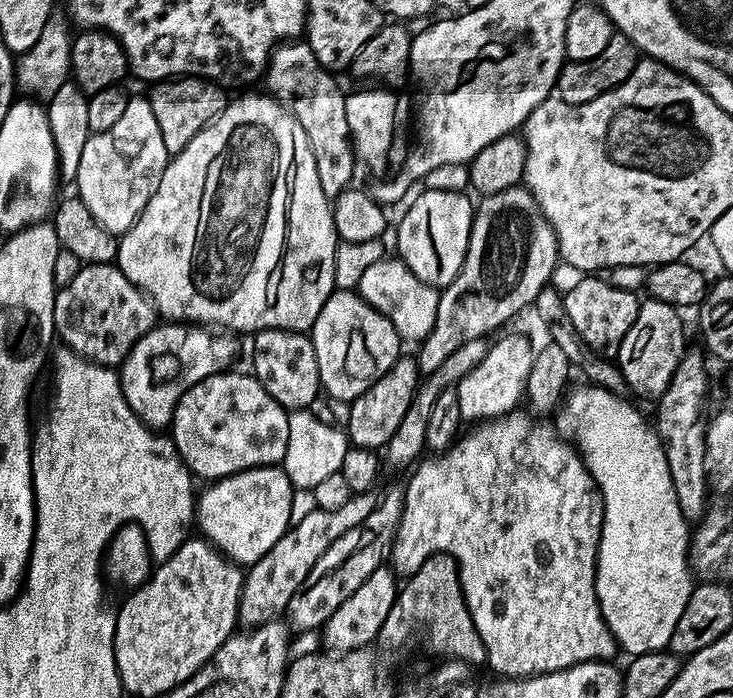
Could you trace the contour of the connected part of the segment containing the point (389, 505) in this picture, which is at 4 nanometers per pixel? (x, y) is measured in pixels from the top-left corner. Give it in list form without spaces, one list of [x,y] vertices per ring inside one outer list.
[[[398,482],[398,484],[390,485],[385,490],[384,497],[381,495],[377,499],[376,508],[370,510],[368,517],[362,522],[358,522],[358,526],[346,530],[346,534],[342,534],[342,538],[338,538],[328,547],[326,554],[322,554],[322,558],[315,563],[314,568],[307,575],[306,581],[298,588],[285,608],[287,623],[293,629],[301,628],[304,632],[310,631],[311,628],[323,629],[324,624],[327,622],[324,616],[327,616],[328,619],[332,617],[334,610],[338,610],[338,606],[342,606],[342,602],[346,598],[350,598],[350,594],[354,594],[354,590],[358,590],[358,586],[362,586],[362,582],[366,582],[366,578],[370,578],[370,574],[374,574],[374,570],[382,567],[386,557],[392,551],[392,543],[396,537],[398,522],[402,518],[403,505],[404,484]]]

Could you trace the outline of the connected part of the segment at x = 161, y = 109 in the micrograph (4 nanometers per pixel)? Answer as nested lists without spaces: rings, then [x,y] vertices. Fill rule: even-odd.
[[[182,76],[170,80],[161,80],[151,85],[152,93],[147,93],[150,110],[158,122],[162,133],[162,143],[166,145],[169,157],[177,156],[206,125],[215,120],[217,114],[228,105],[229,97],[219,84],[202,80],[198,76]]]

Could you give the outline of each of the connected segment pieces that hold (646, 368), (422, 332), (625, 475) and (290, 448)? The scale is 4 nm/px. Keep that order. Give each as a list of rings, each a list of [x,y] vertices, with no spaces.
[[[651,298],[640,300],[634,326],[630,326],[626,338],[622,338],[618,357],[622,374],[637,397],[640,395],[659,398],[670,386],[670,380],[678,370],[678,362],[686,351],[684,324],[679,315],[681,316],[681,313],[674,304]]]
[[[385,258],[368,267],[358,285],[358,295],[392,323],[401,341],[419,342],[426,339],[434,328],[434,318],[438,316],[440,292],[431,288],[410,266],[406,266],[398,258]]]
[[[587,382],[581,383],[581,385],[581,388],[576,388],[574,390],[572,388],[571,391],[569,391],[567,395],[563,397],[563,407],[561,407],[554,416],[554,427],[556,431],[564,437],[565,440],[575,445],[580,455],[583,456],[584,465],[588,467],[588,472],[594,478],[596,487],[600,489],[600,496],[604,500],[604,525],[602,526],[602,534],[600,535],[600,549],[598,550],[598,558],[596,559],[596,593],[598,594],[600,609],[604,615],[606,626],[611,630],[612,636],[616,639],[617,645],[619,645],[623,651],[625,648],[625,650],[628,651],[628,654],[631,654],[632,656],[641,656],[647,652],[658,652],[667,649],[668,643],[670,642],[670,634],[674,634],[674,626],[678,626],[678,618],[682,618],[682,610],[686,610],[686,602],[690,598],[690,594],[692,593],[692,589],[694,587],[694,573],[690,567],[690,525],[688,521],[685,520],[682,510],[678,510],[678,498],[674,496],[674,482],[670,482],[670,466],[666,466],[666,454],[664,453],[664,447],[660,445],[660,437],[656,435],[655,427],[653,427],[649,421],[648,424],[646,421],[644,421],[643,414],[631,404],[633,402],[631,399],[625,398],[623,396],[615,396],[614,394],[610,394],[606,390],[597,388]]]
[[[317,398],[310,410],[288,412],[288,437],[282,467],[293,489],[318,486],[318,482],[323,482],[329,474],[340,471],[342,458],[346,458],[346,450],[350,447],[348,434],[343,427],[335,428],[328,424],[332,420],[331,406],[327,399]]]

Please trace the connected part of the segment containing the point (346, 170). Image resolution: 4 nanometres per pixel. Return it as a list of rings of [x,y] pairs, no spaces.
[[[284,42],[273,51],[268,67],[262,77],[267,95],[277,100],[283,108],[296,119],[298,126],[302,126],[302,134],[306,134],[306,142],[310,146],[310,154],[314,156],[314,166],[318,168],[318,182],[322,182],[322,190],[329,198],[342,194],[352,183],[352,175],[358,169],[356,155],[352,152],[352,137],[346,126],[346,102],[344,101],[345,89],[336,85],[336,80],[331,71],[323,68],[314,58],[307,42]]]

